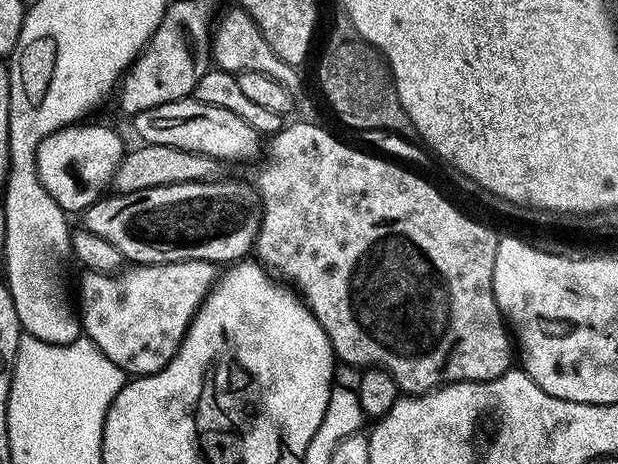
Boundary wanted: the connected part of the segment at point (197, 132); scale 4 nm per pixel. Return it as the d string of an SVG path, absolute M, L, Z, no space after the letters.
M193 97L166 101L166 105L154 105L154 109L142 109L137 115L131 116L130 123L141 144L170 145L174 149L186 149L225 164L235 159L254 158L260 151L262 141L262 135L237 113Z

